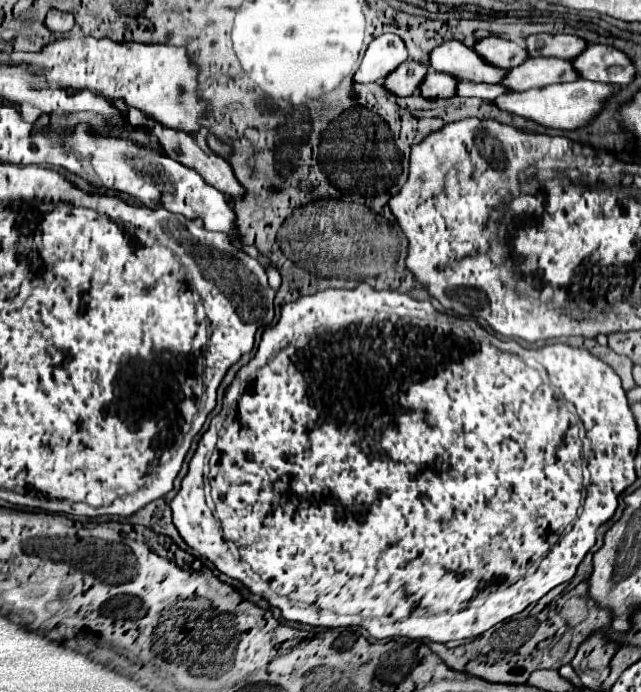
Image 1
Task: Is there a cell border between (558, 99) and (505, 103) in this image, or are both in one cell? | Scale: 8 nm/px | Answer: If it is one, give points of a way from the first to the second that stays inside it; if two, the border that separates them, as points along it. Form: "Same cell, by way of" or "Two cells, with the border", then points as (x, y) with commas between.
Same cell, by way of (532, 104)

